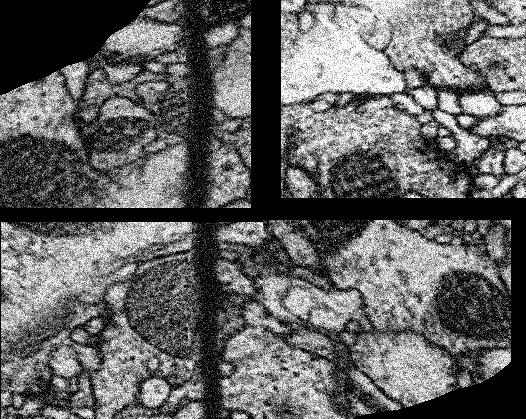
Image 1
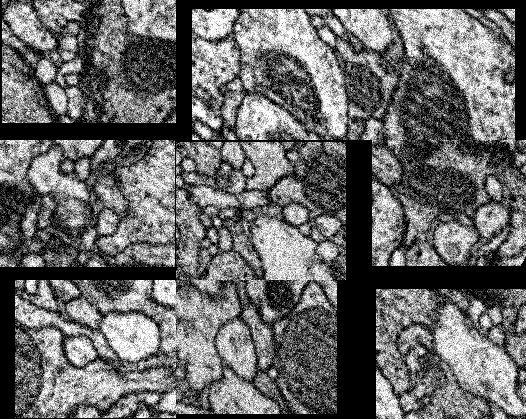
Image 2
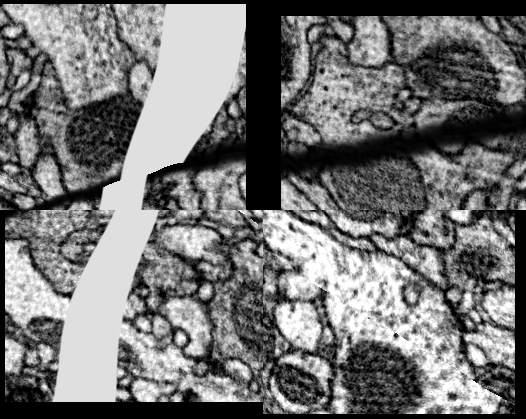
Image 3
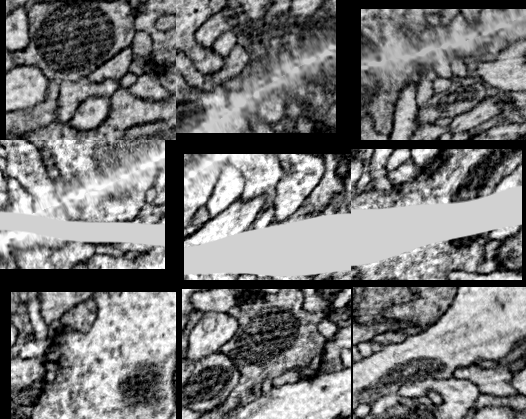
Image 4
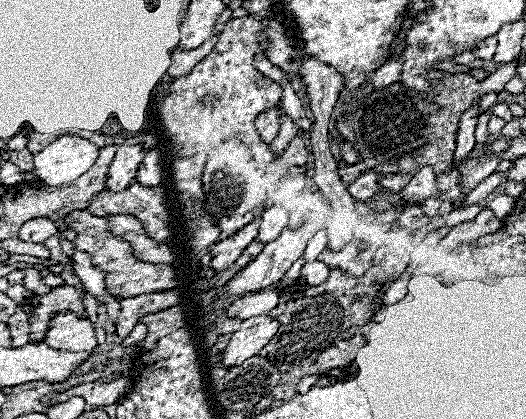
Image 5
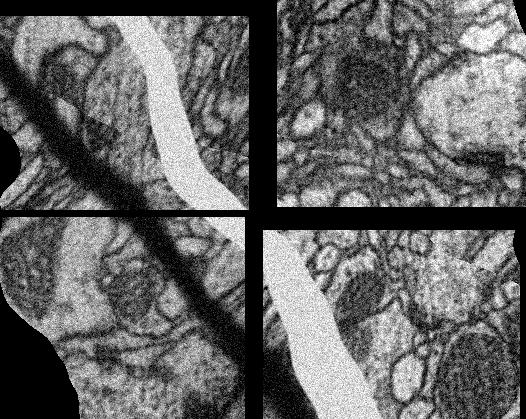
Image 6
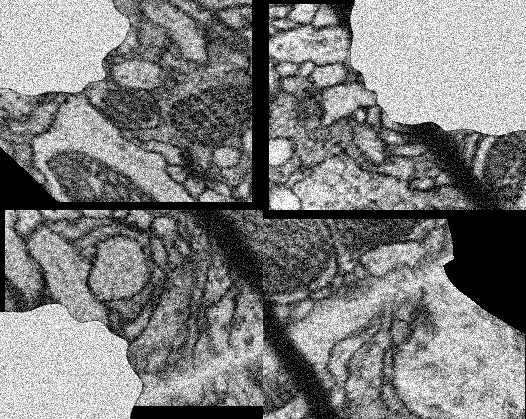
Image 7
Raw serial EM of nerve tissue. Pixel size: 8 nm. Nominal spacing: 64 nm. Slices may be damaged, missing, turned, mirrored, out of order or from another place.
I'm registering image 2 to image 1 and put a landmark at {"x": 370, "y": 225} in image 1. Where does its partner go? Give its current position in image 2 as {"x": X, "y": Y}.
{"x": 139, "y": 38}

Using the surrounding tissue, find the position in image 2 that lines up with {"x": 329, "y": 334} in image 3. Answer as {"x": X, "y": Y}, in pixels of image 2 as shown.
{"x": 400, "y": 48}

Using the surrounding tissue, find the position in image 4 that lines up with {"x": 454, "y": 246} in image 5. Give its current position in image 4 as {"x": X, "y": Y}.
{"x": 375, "y": 190}

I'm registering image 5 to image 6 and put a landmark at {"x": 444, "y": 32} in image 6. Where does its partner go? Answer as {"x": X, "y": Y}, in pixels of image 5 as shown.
{"x": 436, "y": 8}

